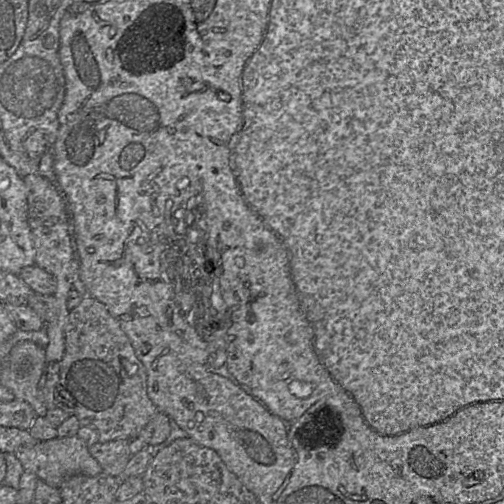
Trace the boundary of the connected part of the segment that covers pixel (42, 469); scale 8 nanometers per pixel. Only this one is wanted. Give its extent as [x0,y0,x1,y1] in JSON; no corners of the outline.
[14,435,103,488]

